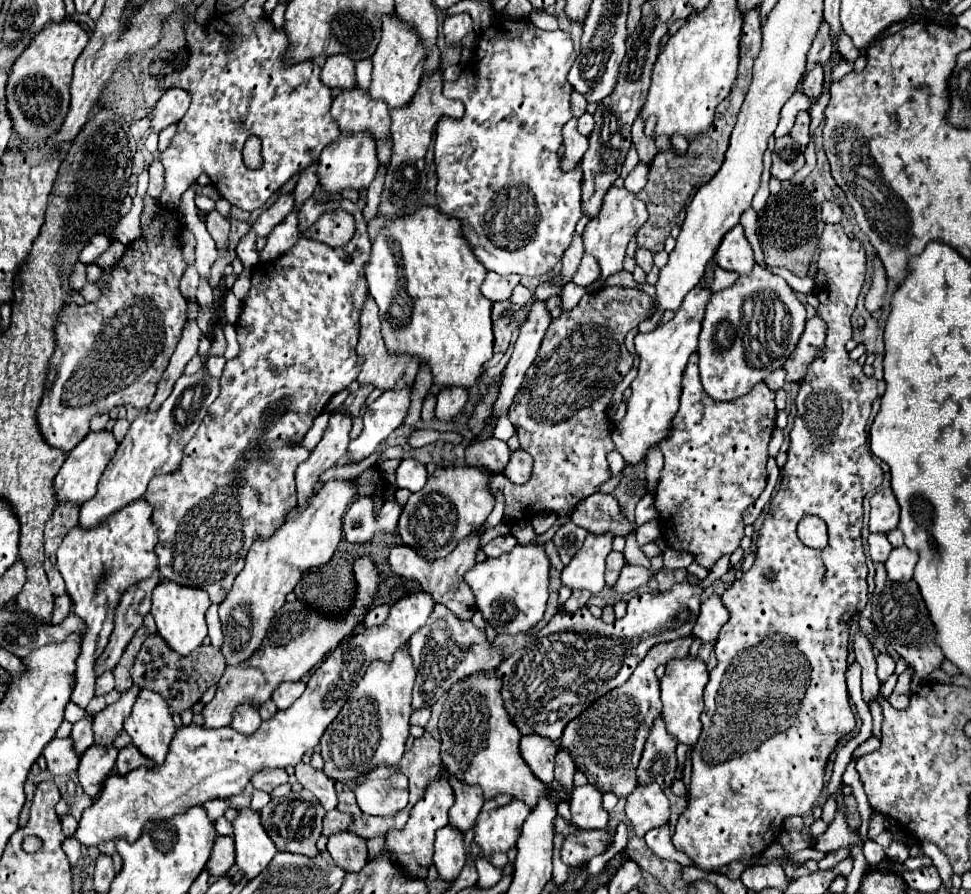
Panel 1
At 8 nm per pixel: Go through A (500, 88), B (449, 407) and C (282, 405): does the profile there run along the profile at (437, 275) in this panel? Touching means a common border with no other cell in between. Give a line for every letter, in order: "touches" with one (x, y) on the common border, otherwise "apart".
A: touches (462, 235)
B: touches (456, 387)
C: touches (365, 268)

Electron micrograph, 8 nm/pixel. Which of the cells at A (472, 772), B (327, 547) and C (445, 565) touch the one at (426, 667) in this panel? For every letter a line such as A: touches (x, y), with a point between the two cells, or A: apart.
A: touches (464, 677)
B: apart
C: touches (453, 612)

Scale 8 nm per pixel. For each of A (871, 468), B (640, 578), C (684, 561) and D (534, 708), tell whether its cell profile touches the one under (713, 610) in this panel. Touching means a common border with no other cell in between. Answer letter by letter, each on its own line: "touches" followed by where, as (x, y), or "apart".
A: touches (725, 622)
B: apart
C: apart
D: touches (699, 613)

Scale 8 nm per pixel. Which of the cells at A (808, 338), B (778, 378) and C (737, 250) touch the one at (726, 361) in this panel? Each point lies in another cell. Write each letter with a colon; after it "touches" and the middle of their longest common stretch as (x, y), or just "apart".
A: touches (796, 345)
B: touches (772, 372)
C: touches (749, 272)

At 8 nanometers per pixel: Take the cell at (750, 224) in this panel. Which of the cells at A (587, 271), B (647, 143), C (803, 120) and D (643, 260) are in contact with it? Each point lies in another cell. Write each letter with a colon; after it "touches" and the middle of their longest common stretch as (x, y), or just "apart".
A: apart
B: apart
C: apart
D: apart

